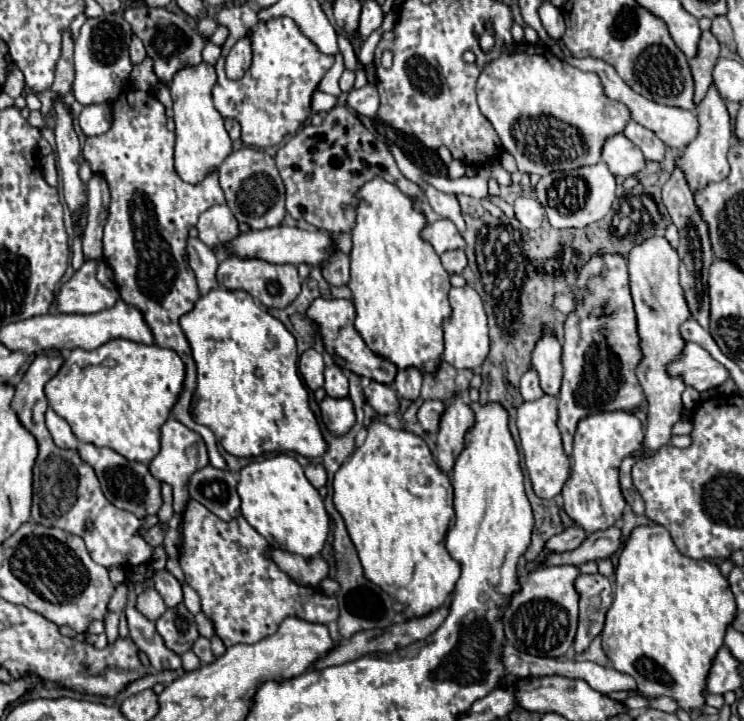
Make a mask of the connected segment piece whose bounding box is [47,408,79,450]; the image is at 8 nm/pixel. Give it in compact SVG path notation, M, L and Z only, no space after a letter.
M51 408L47 410L47 428L49 428L49 432L51 432L51 436L59 448L67 448L67 450L79 448L79 440L71 432L69 424L61 416L57 416Z

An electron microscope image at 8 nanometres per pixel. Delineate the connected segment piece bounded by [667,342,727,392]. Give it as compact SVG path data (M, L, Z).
M685 342L685 348L679 360L673 360L667 366L669 376L681 376L687 386L697 388L699 392L707 388L717 388L727 380L727 370L711 358L707 350L703 350L695 342Z

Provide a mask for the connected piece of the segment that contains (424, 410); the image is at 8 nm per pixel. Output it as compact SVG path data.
M425 400L417 410L417 422L425 432L435 436L439 430L439 418L443 410L445 410L445 404L441 400Z

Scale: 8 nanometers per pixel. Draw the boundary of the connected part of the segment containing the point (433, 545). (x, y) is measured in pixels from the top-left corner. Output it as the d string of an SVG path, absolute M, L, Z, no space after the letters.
M371 418L365 442L355 448L355 452L335 472L333 504L345 520L349 536L359 552L365 576L387 594L395 596L395 600L403 602L407 606L407 618L423 616L443 606L455 590L455 580L459 580L459 564L451 560L443 544L453 518L451 496L449 474L437 466L437 460L423 438L405 430L395 430L379 418Z

